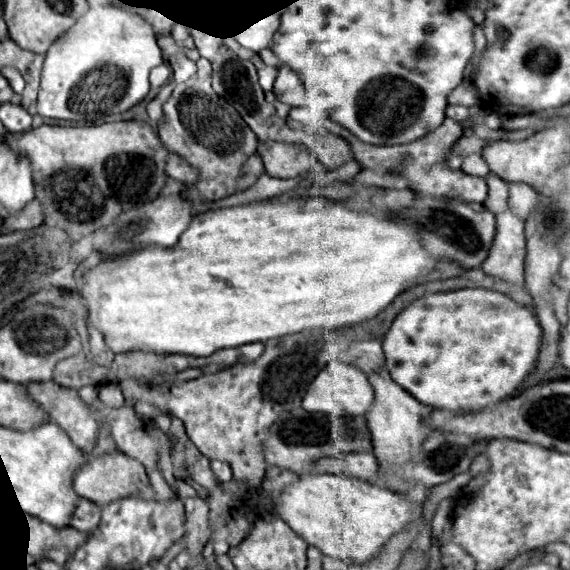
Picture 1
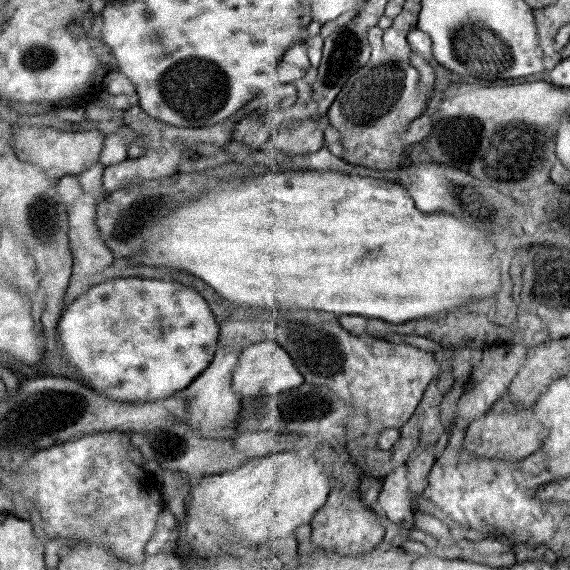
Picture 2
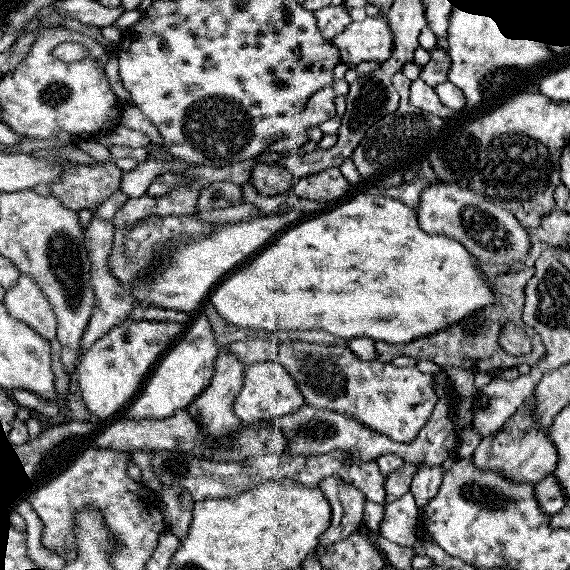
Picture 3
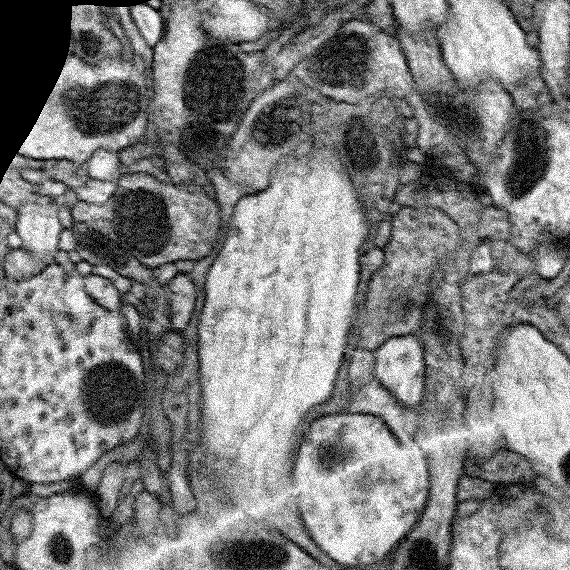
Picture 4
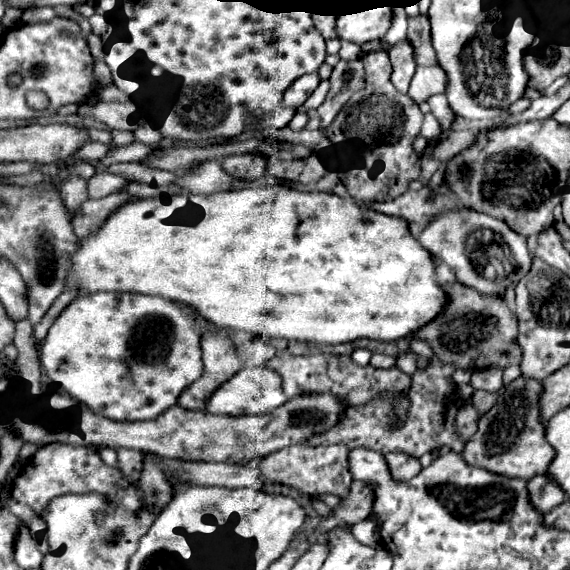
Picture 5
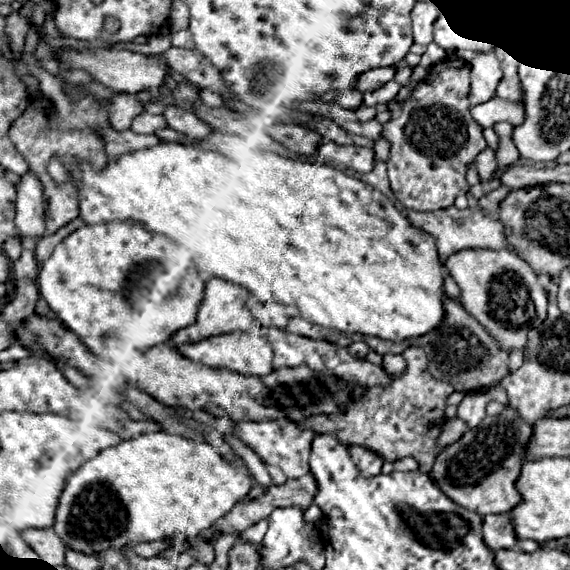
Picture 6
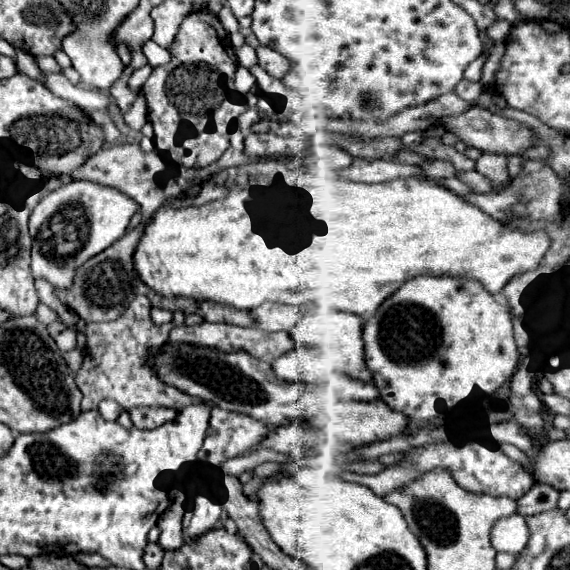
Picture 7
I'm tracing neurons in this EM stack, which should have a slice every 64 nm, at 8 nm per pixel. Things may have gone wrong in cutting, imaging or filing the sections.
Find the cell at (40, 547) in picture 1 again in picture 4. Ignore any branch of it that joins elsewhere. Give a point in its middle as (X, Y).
(553, 14)

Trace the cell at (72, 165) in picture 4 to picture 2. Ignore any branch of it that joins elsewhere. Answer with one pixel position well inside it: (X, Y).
(408, 20)

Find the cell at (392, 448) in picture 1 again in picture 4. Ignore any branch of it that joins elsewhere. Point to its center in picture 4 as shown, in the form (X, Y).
(403, 421)

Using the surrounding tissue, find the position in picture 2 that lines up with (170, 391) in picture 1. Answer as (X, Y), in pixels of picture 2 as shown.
(434, 356)

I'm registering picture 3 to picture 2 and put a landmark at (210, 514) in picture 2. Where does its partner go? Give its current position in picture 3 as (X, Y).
(215, 539)

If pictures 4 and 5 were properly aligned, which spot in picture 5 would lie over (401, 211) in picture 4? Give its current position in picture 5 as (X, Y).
(406, 379)

